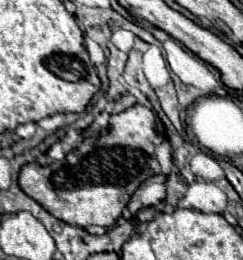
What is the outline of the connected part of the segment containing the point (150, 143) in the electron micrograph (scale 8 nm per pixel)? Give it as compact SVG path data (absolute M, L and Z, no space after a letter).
M133 105L123 113L111 115L111 127L107 133L87 137L77 149L67 153L63 161L55 161L47 167L39 163L27 163L21 167L19 185L53 217L77 225L101 225L113 227L127 207L135 189L151 175L159 173L155 149L163 143L163 135L157 131L157 121L151 109Z

